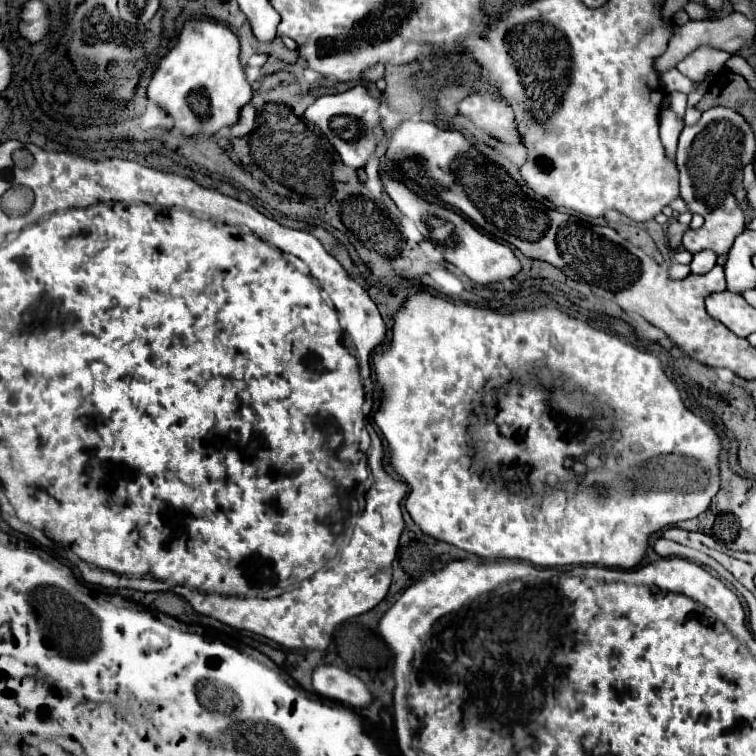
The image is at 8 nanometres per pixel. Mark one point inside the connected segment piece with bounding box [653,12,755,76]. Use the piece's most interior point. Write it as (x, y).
(728, 34)

